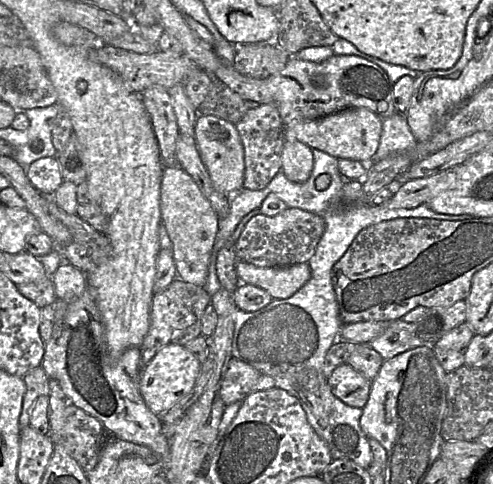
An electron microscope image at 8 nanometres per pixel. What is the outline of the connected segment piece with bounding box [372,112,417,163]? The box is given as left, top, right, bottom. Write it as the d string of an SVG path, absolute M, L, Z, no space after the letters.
M396 112L382 119L380 143L372 160L376 163L394 153L412 153L416 144L405 114Z

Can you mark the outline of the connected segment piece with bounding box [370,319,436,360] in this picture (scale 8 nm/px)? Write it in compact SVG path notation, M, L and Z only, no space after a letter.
M395 319L387 322L384 332L371 341L370 346L384 360L388 360L417 347L434 350L436 343L420 338L417 334L415 323Z

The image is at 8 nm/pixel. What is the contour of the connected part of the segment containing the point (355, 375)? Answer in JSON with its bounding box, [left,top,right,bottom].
[327,363,372,408]

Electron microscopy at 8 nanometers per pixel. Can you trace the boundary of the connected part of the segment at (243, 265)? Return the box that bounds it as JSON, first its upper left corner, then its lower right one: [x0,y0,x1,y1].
[236,260,312,299]

